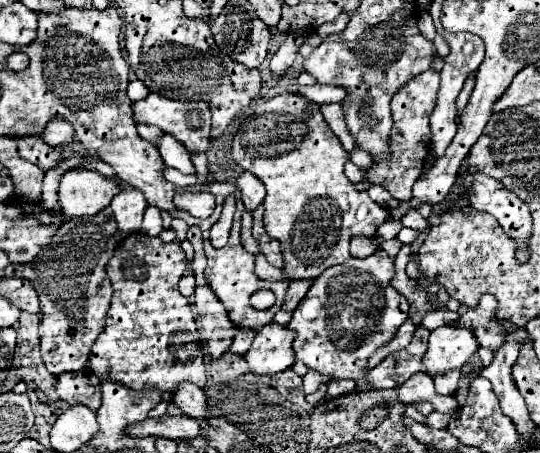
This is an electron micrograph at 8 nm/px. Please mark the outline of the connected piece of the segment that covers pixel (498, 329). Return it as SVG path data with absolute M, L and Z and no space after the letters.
M483 295L475 309L467 309L457 323L459 327L469 327L475 331L475 337L483 347L497 351L503 345L507 329L495 317L497 299L493 295Z

